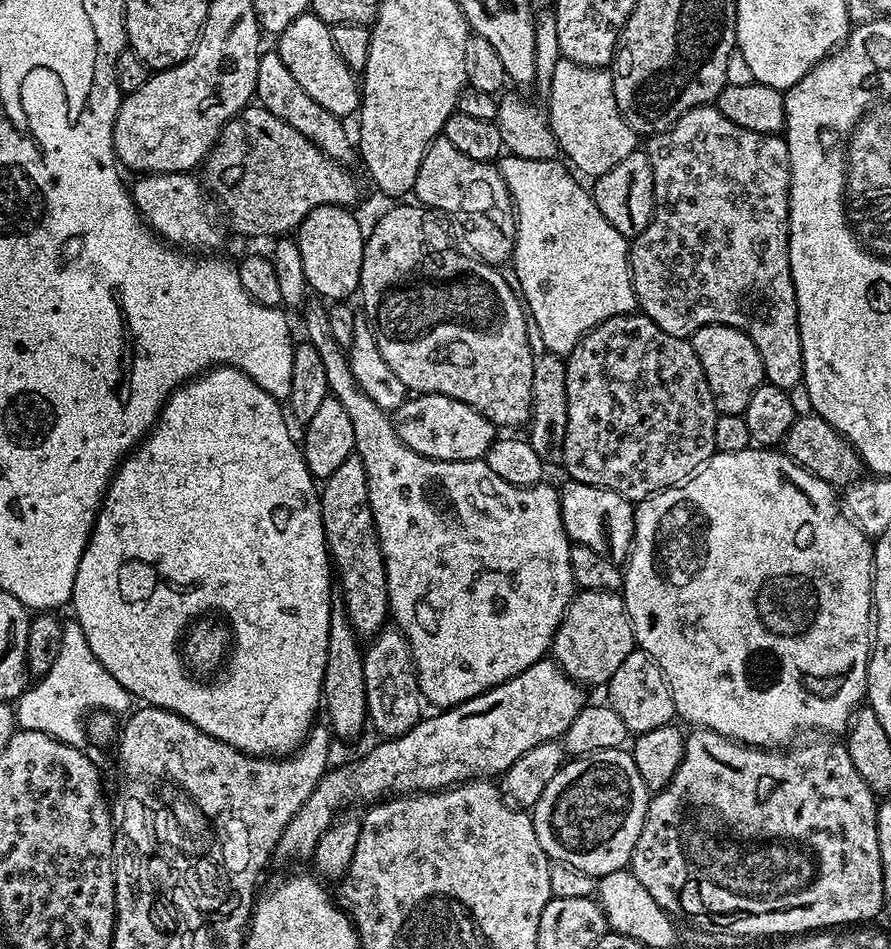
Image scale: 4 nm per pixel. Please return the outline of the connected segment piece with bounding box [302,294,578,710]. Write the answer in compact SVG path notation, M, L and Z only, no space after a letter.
M312 294L305 299L302 305L302 313L304 312L304 328L308 331L308 336L306 336L307 343L314 346L314 350L318 350L318 355L322 358L322 366L326 369L326 382L328 383L328 391L331 395L335 396L338 402L342 402L342 407L346 410L346 415L350 417L350 422L354 425L354 446L356 447L355 455L362 458L362 466L366 466L366 482L368 483L368 505L372 511L372 517L376 523L376 533L380 539L380 549L384 555L384 569L386 570L386 586L388 587L388 610L391 616L391 619L396 624L395 627L399 631L403 632L404 637L408 640L408 645L412 651L412 661L416 667L416 677L418 678L418 686L420 687L421 697L425 701L428 700L432 704L437 704L435 707L437 709L443 710L446 708L455 708L456 705L466 702L470 698L475 696L481 696L484 692L490 691L492 688L497 688L500 684L505 684L510 678L514 678L518 674L522 674L522 670L526 670L530 666L534 666L534 662L545 659L549 655L550 649L552 647L552 639L554 634L558 630L558 626L562 622L564 617L564 612L568 609L568 603L572 601L572 597L576 595L578 589L576 586L576 579L574 574L570 570L570 550L572 549L572 544L568 539L566 530L562 526L562 510L560 509L560 494L555 487L551 488L548 485L548 482L541 482L539 484L532 484L529 488L523 488L522 486L514 486L510 482L506 482L502 478L498 478L494 474L494 470L490 470L490 466L481 458L478 460L431 460L426 458L422 454L418 454L414 450L410 450L402 442L402 438L398 438L396 433L396 428L392 425L392 417L389 415L385 409L379 408L374 402L374 398L370 394L366 394L363 388L360 387L356 382L356 374L352 371L350 362L346 355L345 349L338 346L338 342L334 338L334 334L330 334L330 318L328 317L328 308L326 307L325 301L321 297Z

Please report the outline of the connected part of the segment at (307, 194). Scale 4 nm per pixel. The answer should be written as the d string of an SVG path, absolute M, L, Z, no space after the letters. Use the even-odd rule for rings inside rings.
M249 106L243 112L239 112L222 130L218 142L210 150L210 154L205 158L202 165L202 173L204 172L202 183L211 195L212 192L216 195L217 202L228 211L228 220L232 223L234 231L241 232L244 236L272 236L271 238L279 238L299 229L300 223L306 218L306 214L310 214L310 210L314 210L318 206L326 206L327 204L352 206L352 203L360 196L360 184L352 177L352 170L351 167L339 164L334 158L327 156L317 144L310 142L302 134L298 134L298 130L294 130L294 126L286 126L286 122L282 122L282 118L274 118L274 114L270 114L265 108Z

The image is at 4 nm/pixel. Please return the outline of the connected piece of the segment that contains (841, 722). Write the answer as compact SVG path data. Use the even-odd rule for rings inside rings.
M753 446L746 450L738 450L738 454L726 454L717 452L716 455L708 459L707 464L696 473L695 476L685 480L683 484L677 484L675 488L667 488L664 492L656 492L648 496L645 500L639 501L635 505L634 511L634 538L632 539L632 550L628 554L628 559L622 568L622 595L624 605L628 611L628 617L632 623L632 629L636 635L636 643L639 651L650 654L654 662L664 672L666 682L670 686L670 694L674 698L676 716L684 719L686 723L692 724L696 728L708 728L711 732L722 734L728 740L737 740L739 744L750 744L754 748L767 748L769 750L780 750L791 745L792 740L799 732L812 732L816 734L832 734L828 732L847 733L850 721L857 708L861 707L868 690L868 653L872 646L874 635L874 613L872 610L872 549L873 541L869 536L853 524L844 515L841 505L838 503L837 489L828 484L822 478L810 474L802 466L798 466L783 451L773 450L768 446Z

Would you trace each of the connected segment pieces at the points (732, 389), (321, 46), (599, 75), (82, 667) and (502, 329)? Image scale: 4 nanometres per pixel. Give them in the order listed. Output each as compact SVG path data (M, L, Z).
M707 324L690 337L690 343L694 354L698 354L698 362L702 362L717 413L741 415L750 406L754 390L765 383L762 358L752 339L742 330L725 324Z
M311 11L303 12L286 30L278 34L278 40L278 51L282 62L286 62L286 70L294 74L298 86L302 86L302 90L306 90L306 94L310 94L310 98L314 98L314 102L322 106L322 110L348 118L351 112L353 115L359 109L362 88L357 73L340 57L329 25Z
M561 57L554 68L551 86L546 90L548 104L546 103L546 115L552 132L555 135L557 147L568 156L567 161L575 166L589 178L595 178L612 170L614 166L622 162L623 158L637 151L638 133L633 130L628 122L622 118L618 110L617 98L614 96L613 78L607 69L582 66L580 63L570 62Z
M75 620L65 621L58 659L47 677L39 679L37 684L31 689L32 697L31 692L27 697L28 712L17 713L17 725L22 730L45 733L72 747L80 748L87 743L86 712L104 711L122 716L129 713L134 704L132 694L95 657L80 624Z
M408 202L397 203L400 204L397 208L390 209L373 226L372 232L370 228L364 242L364 253L362 254L358 296L364 299L365 313L363 312L363 315L372 328L374 342L378 342L380 356L386 358L386 366L390 366L390 370L394 370L394 374L398 374L398 378L402 378L402 382L408 387L409 393L449 396L458 402L466 402L466 406L478 410L478 414L486 417L491 424L495 424L497 429L523 429L532 416L532 375L534 374L536 356L534 351L532 352L533 337L530 335L530 320L526 315L525 305L522 303L517 289L513 287L510 280L510 285L508 285L508 280L500 273L501 269L499 267L477 260L475 256L467 251L455 252L454 249L448 248L448 240L444 237L448 232L448 228L439 220L441 217L433 209L423 207L416 202L411 202L412 204L404 203Z

